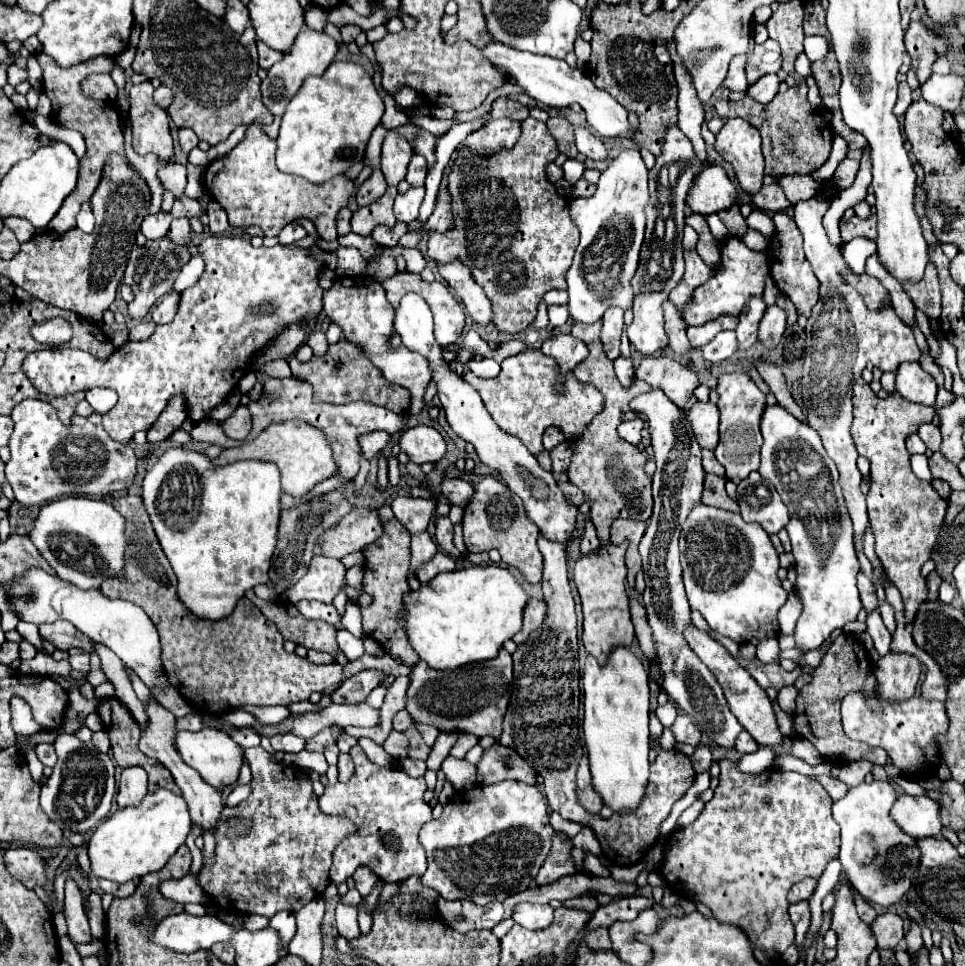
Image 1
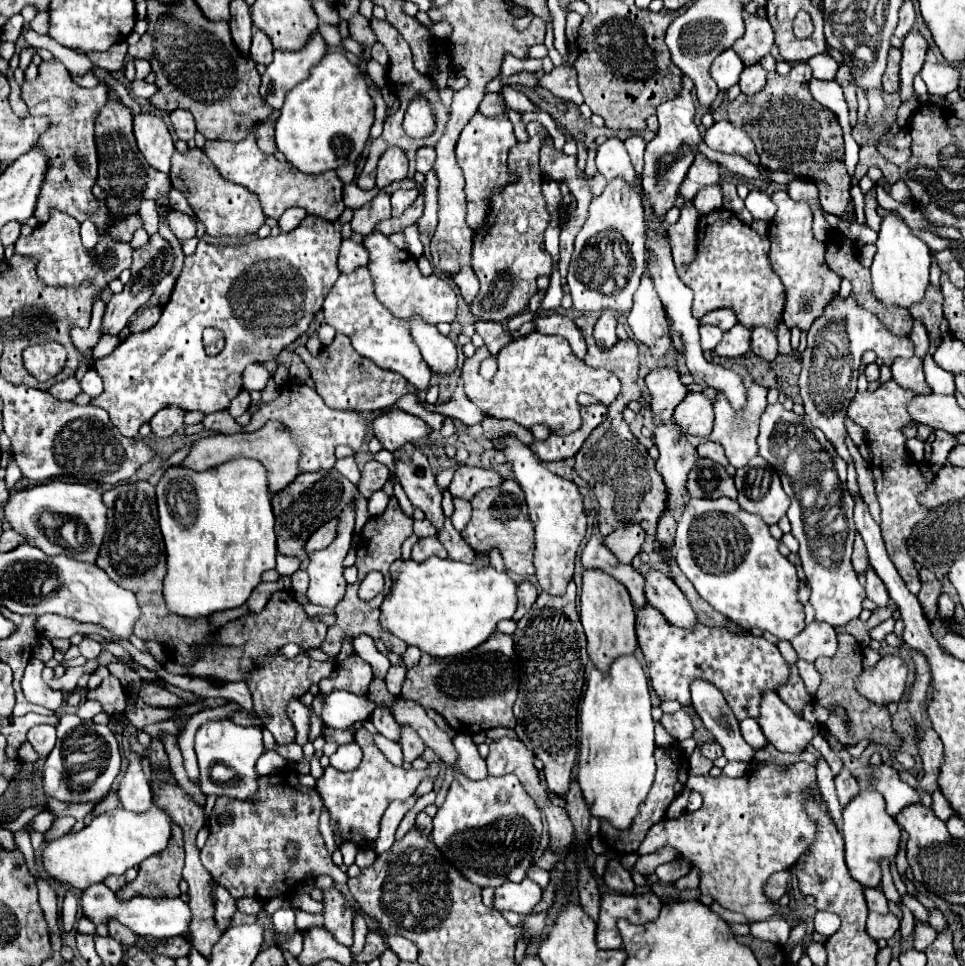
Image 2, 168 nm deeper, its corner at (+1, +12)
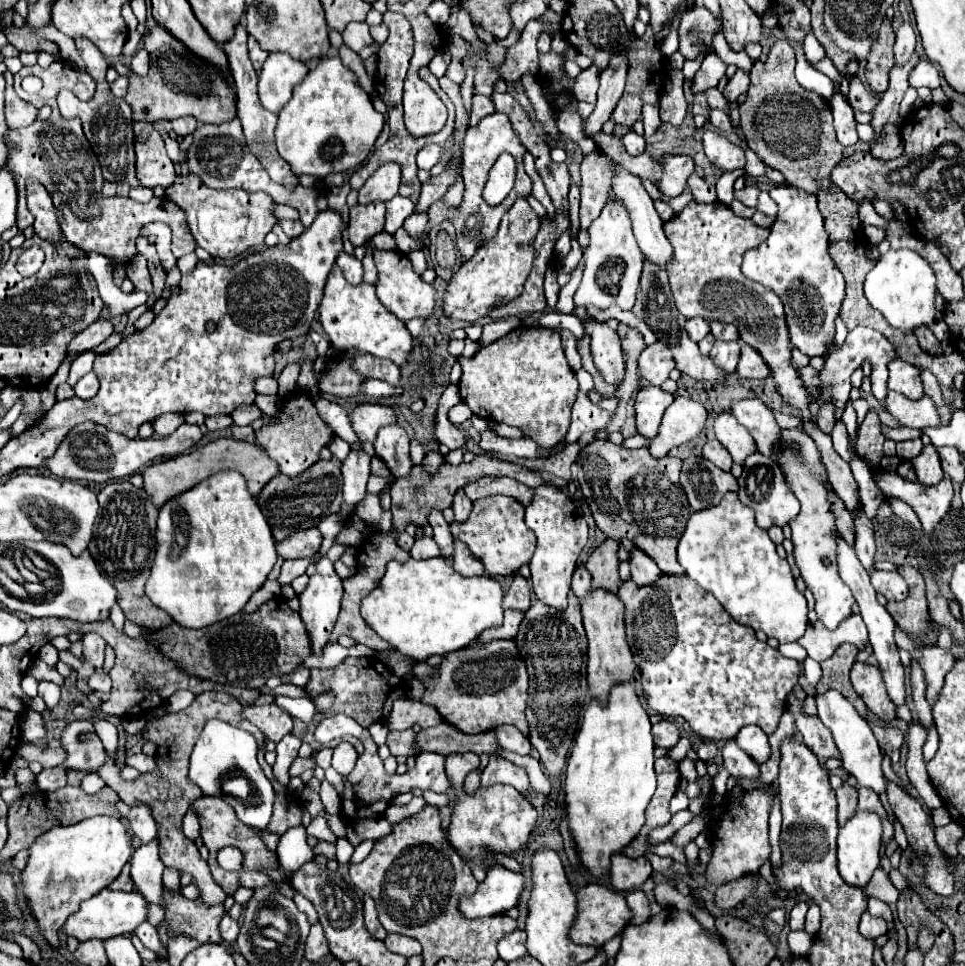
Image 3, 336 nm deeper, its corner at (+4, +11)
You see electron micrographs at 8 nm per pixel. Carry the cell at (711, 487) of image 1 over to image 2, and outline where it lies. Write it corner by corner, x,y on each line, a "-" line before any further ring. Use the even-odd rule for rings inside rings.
698,458
696,468
688,472
688,494
694,498
712,498
712,500
722,496
736,500
738,496
734,480
726,472
726,468
708,458

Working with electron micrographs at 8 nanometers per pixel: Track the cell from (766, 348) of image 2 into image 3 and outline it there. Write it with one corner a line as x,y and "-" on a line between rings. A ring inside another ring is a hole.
743,345
741,361
737,365
737,373
745,379
765,379
771,375
771,369
763,361
761,353
757,353
757,349
753,349
751,345

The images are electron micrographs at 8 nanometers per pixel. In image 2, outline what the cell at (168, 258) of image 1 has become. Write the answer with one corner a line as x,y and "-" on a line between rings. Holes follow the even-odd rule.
154,234
150,236
148,244
142,246
142,248
136,248
134,250
134,262
132,262
132,278
130,282
124,286
124,290
120,292
120,296
112,296
110,302
106,304
106,312
104,312
104,318
102,318
102,326
100,326
100,334
114,334
118,336
120,330
128,324
130,316
148,302
148,298
152,296
152,290
154,286
170,272
172,268
172,262
174,262
174,256
172,256
172,248
170,244
160,236
160,234

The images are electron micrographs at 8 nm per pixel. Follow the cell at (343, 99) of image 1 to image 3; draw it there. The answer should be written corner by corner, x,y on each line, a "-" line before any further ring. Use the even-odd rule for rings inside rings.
325,57
319,61
315,69
307,73
305,81
293,89
293,97
279,111
275,139
279,155
291,165
291,171
295,175
301,173
301,175
325,177
333,171
343,173
347,169
361,165
367,159
369,151
373,149
381,129
383,129
383,115
377,113
375,107
371,105
371,99
359,85
357,75
349,67
345,67
339,57

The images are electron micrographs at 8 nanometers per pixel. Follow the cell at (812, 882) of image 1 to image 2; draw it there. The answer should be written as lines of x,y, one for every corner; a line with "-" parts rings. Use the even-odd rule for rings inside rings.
776,872
768,878
768,884
764,884
764,894
768,896
768,900
778,902
780,896
786,892
786,886
792,882
792,874
790,872

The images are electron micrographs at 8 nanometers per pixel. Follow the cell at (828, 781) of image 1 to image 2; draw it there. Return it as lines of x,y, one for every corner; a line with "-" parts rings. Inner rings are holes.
844,768
844,772
840,772
836,776
836,792
838,792
840,808
844,808
848,804
848,800
852,800
852,796
856,796
860,792
856,778
846,768

